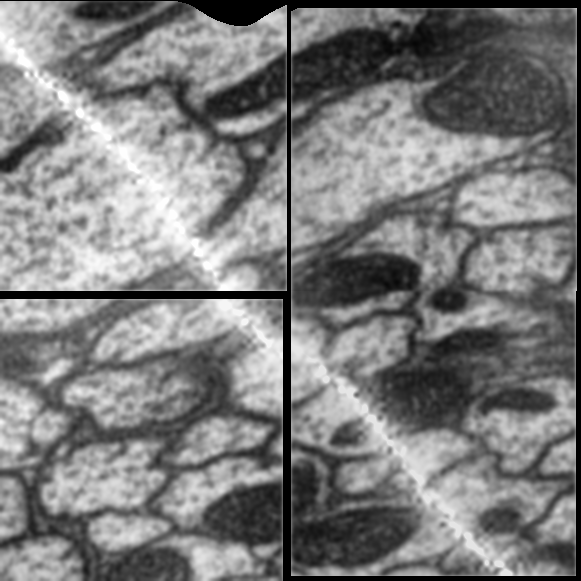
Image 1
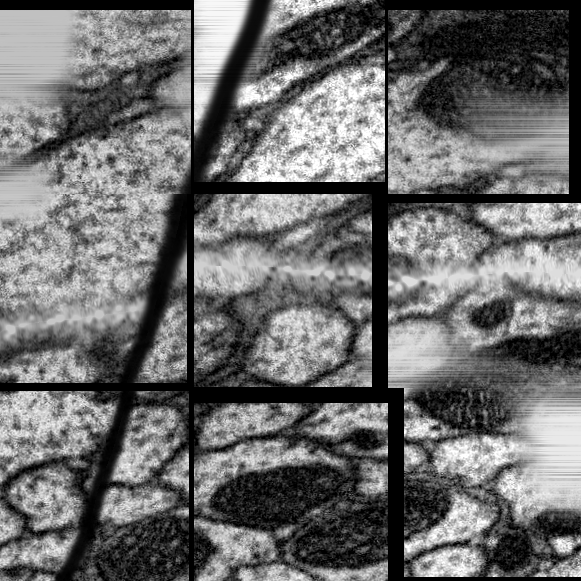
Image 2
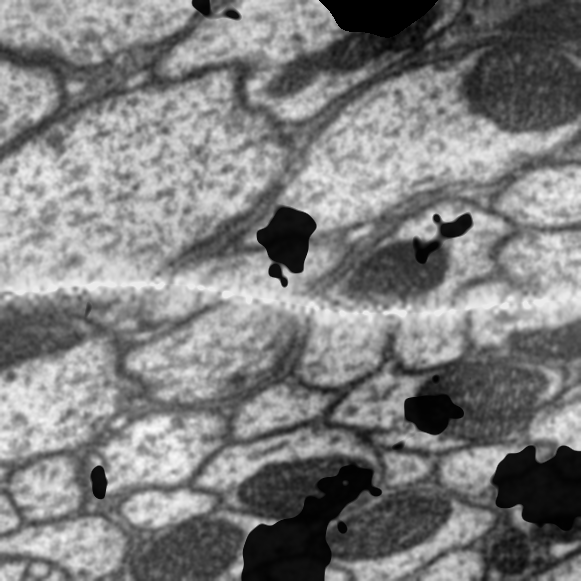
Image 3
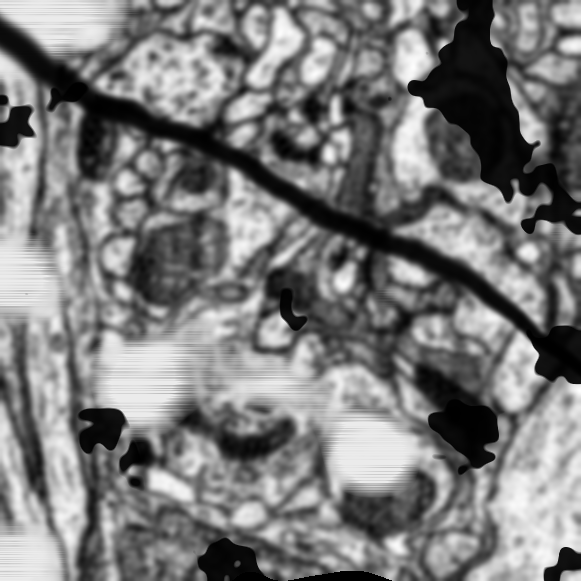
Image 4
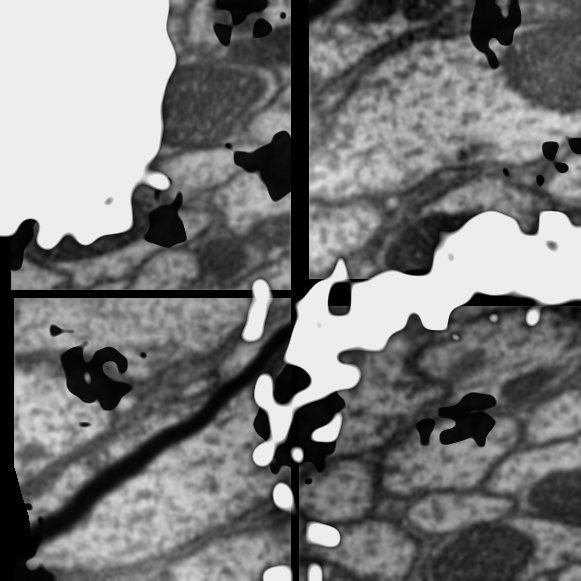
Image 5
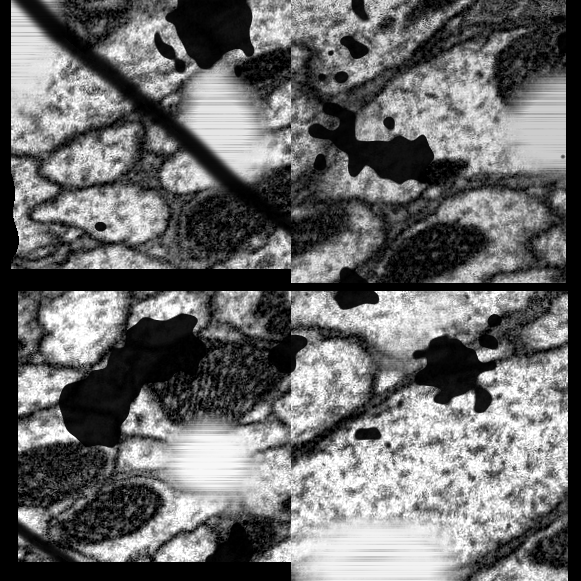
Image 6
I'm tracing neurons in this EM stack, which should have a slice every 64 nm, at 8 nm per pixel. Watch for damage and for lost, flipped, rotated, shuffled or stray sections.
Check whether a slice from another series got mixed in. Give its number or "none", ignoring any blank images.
4

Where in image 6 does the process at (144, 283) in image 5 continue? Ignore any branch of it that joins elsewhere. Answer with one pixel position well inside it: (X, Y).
(188, 553)

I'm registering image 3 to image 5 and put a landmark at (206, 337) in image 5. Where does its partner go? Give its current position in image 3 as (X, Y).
(168, 24)

